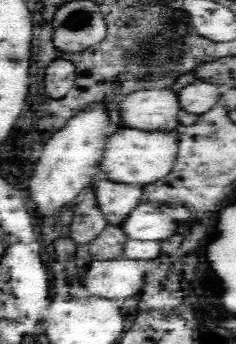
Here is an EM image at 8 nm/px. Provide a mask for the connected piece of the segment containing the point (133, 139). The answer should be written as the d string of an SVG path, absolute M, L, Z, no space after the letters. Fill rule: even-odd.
M118 130L116 134L110 136L106 144L104 158L100 162L100 176L102 172L108 176L112 182L122 182L122 184L152 184L160 178L164 178L176 160L178 154L178 144L174 144L174 138L178 136L160 136L160 134L148 134L140 130Z

